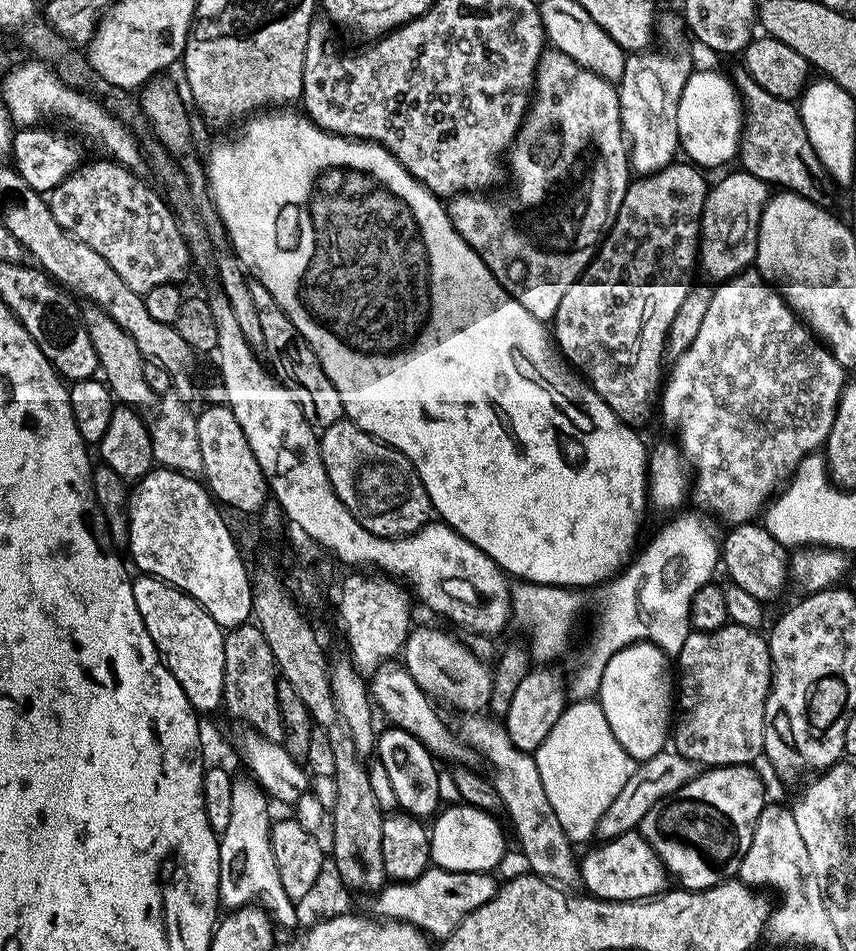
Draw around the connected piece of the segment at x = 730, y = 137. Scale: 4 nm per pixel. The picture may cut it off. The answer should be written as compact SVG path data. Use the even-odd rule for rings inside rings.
M696 72L689 75L678 102L678 138L691 163L701 169L720 168L737 159L740 151L740 129L744 126L744 113L740 94L731 79L720 72Z

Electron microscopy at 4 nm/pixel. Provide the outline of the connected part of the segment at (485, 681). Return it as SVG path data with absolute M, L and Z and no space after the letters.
M413 627L402 649L402 663L410 674L410 678L418 682L420 689L429 698L435 698L437 701L440 699L442 703L457 708L457 713L460 714L480 714L487 709L492 689L492 669L487 663L484 665L458 637L451 636L440 628Z

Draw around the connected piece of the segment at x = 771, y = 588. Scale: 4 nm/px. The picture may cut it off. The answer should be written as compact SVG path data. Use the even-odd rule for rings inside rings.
M760 522L738 524L727 531L722 536L722 568L728 571L727 579L742 586L746 594L754 594L761 602L782 595L784 587L790 584L790 556L784 545L777 542Z

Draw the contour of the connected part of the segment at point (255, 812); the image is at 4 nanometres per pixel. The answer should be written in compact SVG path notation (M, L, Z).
M233 779L234 799L232 809L230 809L230 823L218 836L220 841L220 903L225 909L228 907L228 910L259 905L281 929L282 927L292 928L296 924L297 905L286 894L286 890L282 890L282 878L278 878L278 866L274 862L274 850L272 849L274 820L273 817L268 817L270 800L255 779L247 779Z

